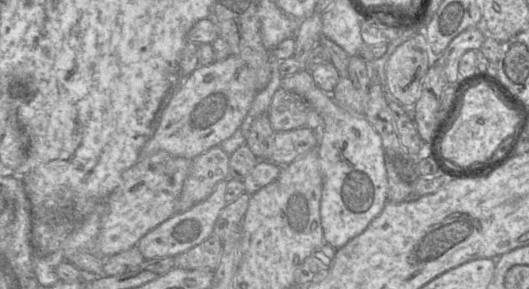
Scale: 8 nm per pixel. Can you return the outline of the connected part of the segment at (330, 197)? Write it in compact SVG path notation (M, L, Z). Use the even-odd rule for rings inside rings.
M300 70L282 78L280 88L294 92L306 100L323 118L323 125L314 130L318 134L318 158L322 174L320 218L325 243L336 250L360 235L383 210L388 201L388 180L384 160L382 138L364 114L351 113L341 108L331 93L321 90L313 80L311 72Z

